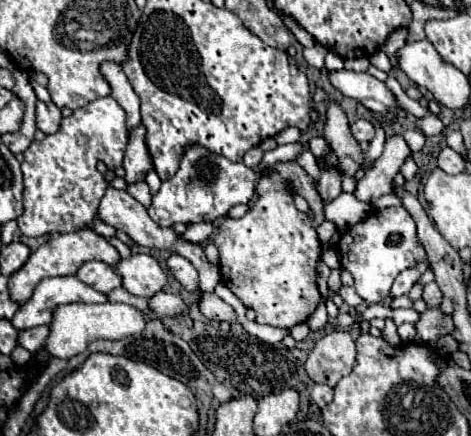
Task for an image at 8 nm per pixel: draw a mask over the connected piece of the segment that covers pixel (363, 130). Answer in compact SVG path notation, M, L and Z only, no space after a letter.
M357 119L357 121L351 125L351 133L353 133L353 137L355 137L359 143L363 143L363 141L371 141L371 139L373 139L375 127L373 127L369 121L365 121L365 119Z

